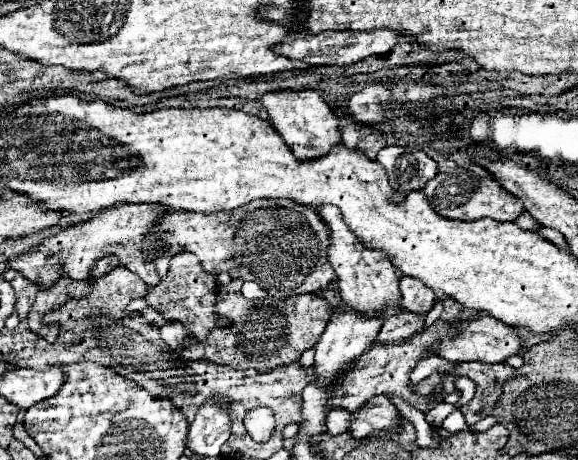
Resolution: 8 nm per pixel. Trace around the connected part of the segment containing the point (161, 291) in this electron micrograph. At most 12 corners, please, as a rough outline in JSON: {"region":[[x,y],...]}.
{"region":[[176,255],[150,287],[150,307],[198,339],[228,325],[214,315],[214,277]]}

